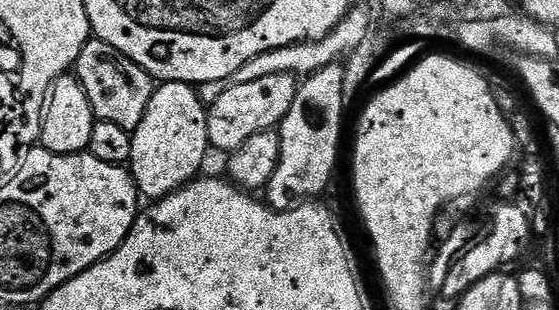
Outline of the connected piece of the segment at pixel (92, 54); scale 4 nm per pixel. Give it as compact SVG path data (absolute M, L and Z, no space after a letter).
M91 38L79 54L74 73L82 84L83 91L86 92L99 121L117 124L120 128L126 128L129 133L136 130L138 124L142 122L142 116L156 87L154 80L140 65L134 64L112 45Z

